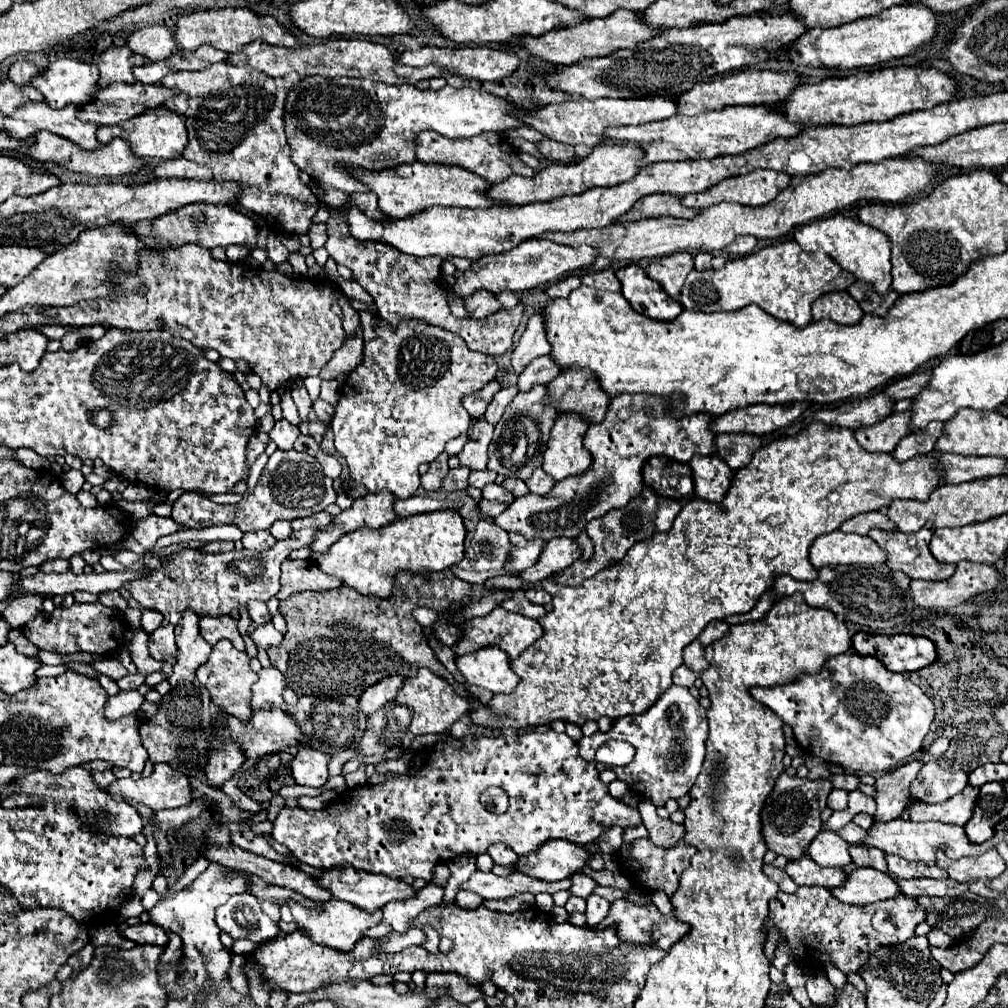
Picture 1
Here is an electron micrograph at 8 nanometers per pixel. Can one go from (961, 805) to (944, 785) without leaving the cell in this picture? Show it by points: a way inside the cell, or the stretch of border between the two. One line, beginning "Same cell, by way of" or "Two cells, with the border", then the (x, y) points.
Two cells, with the border (916, 800), (927, 803), (940, 803), (957, 796), (968, 784)

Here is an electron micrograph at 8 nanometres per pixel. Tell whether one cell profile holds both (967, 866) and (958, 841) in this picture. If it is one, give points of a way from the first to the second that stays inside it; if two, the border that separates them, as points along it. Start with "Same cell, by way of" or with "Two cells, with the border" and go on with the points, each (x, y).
Two cells, with the border (937, 866), (937, 853), (940, 851), (945, 852), (945, 855), (950, 860), (957, 861), (957, 859), (966, 856), (978, 857), (989, 849), (996, 848)

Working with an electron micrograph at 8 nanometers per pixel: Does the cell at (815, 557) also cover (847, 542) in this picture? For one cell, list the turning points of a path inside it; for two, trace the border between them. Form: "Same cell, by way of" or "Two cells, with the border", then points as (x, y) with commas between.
Same cell, by way of (827, 542)

